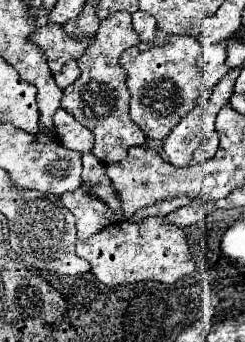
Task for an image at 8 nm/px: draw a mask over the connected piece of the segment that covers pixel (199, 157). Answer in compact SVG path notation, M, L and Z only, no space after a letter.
M213 106L205 108L205 116L203 116L203 120L205 120L205 140L197 148L197 152L195 152L193 160L191 160L191 166L207 162L217 152L217 146L219 146L219 136L215 132L215 116L217 116L217 112L219 112L219 108L213 108Z

